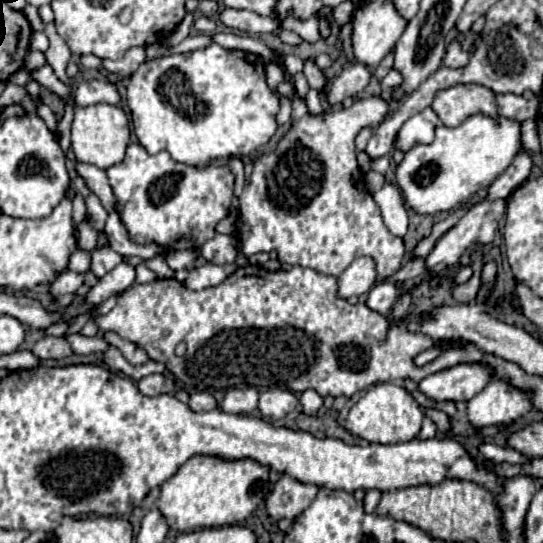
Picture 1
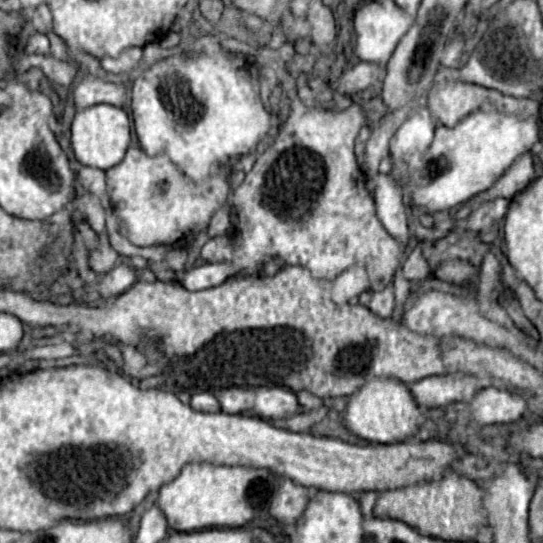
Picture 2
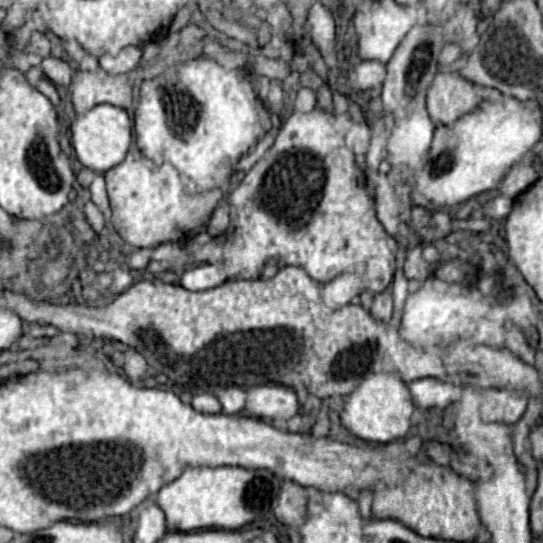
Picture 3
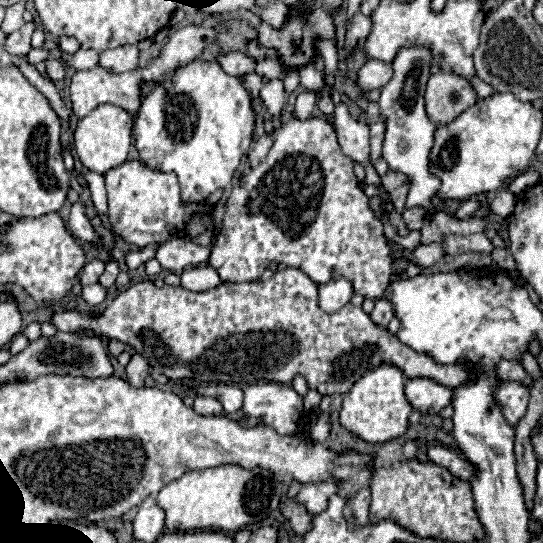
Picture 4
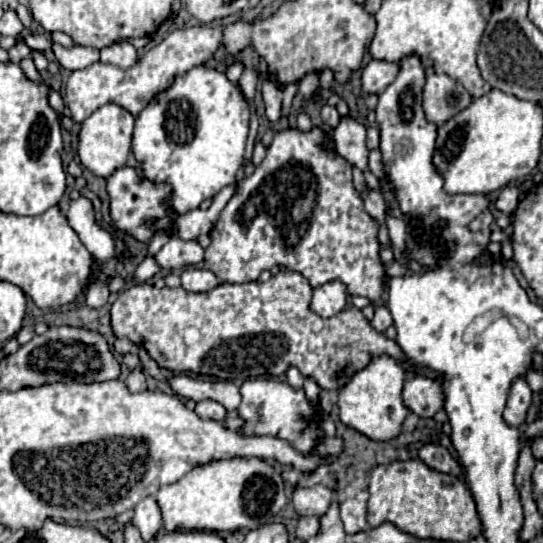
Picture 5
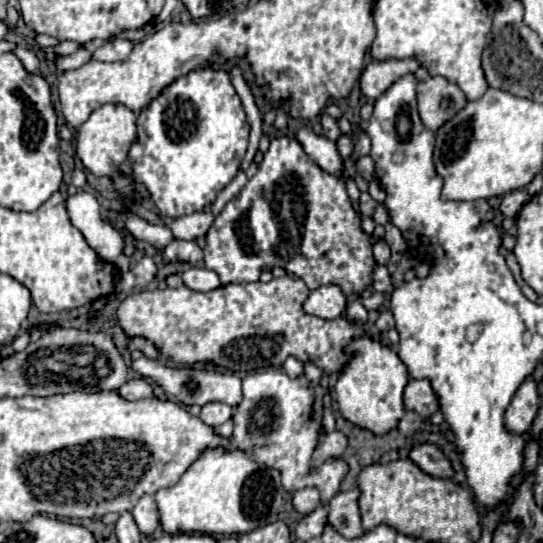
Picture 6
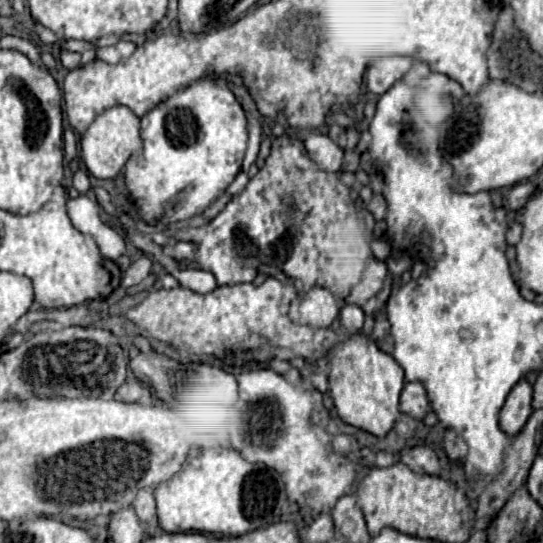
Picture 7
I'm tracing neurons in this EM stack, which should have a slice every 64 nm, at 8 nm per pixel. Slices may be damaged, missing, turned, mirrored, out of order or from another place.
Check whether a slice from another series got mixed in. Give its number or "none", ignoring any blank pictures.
none

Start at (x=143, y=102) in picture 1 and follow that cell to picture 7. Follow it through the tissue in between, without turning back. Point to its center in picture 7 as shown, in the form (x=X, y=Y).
(x=194, y=144)

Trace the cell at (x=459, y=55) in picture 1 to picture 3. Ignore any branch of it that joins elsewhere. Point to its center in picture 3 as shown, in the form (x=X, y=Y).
(x=449, y=54)

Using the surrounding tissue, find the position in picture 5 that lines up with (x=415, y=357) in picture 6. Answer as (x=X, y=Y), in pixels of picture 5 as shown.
(x=411, y=360)

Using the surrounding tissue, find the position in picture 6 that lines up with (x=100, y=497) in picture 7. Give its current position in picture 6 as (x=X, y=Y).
(x=97, y=496)

